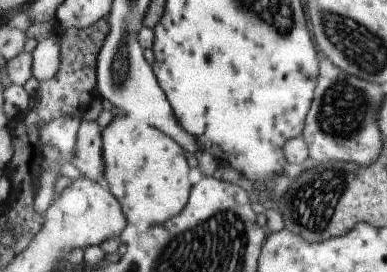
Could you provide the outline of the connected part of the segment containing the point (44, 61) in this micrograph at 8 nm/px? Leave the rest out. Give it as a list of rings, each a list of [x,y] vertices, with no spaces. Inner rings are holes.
[[[59,28],[54,34],[50,35],[46,40],[37,43],[35,49],[31,52],[33,77],[39,82],[50,80],[57,70],[57,57],[61,50],[59,46]]]

